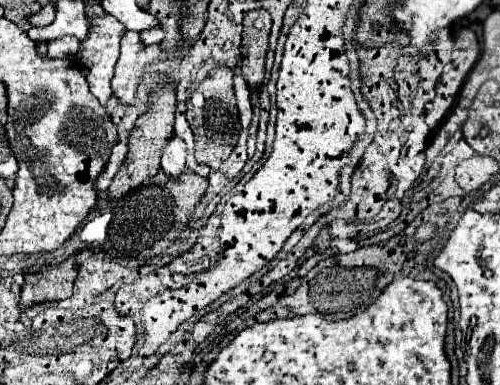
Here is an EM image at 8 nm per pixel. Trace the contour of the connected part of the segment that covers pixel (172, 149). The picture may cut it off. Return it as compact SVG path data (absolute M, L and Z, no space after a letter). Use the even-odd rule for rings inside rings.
M172 134L172 138L168 138L166 148L162 150L162 170L168 176L178 176L186 168L184 162L186 162L186 142Z

